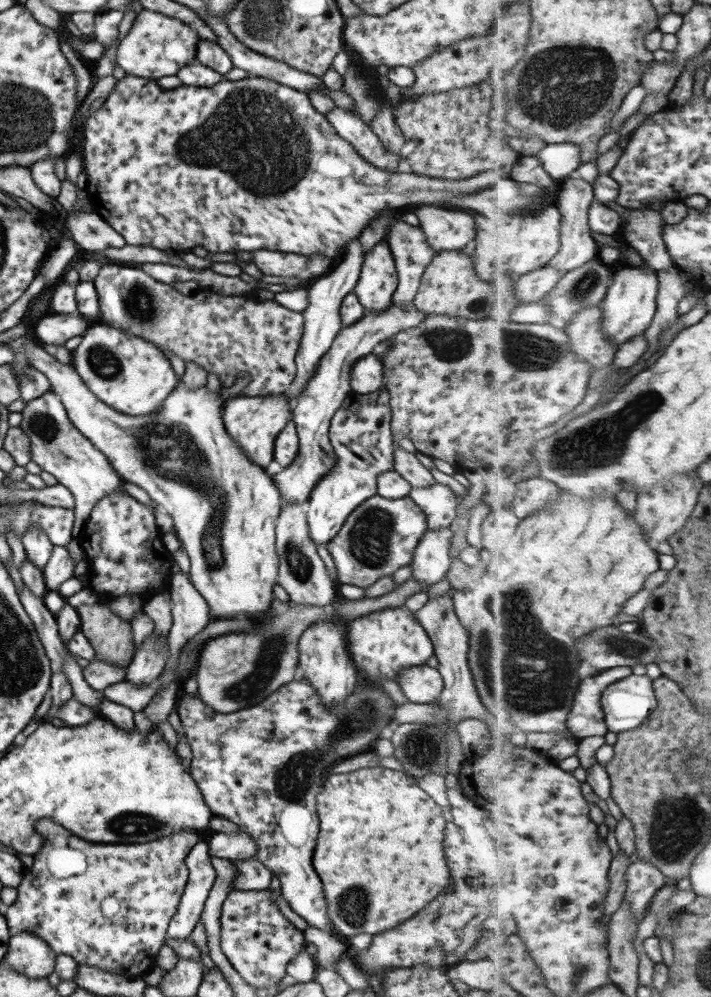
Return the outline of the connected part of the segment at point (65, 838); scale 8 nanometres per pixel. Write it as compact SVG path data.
M49 818L38 820L34 826L34 832L44 841L32 856L31 868L16 886L15 902L3 908L9 932L31 931L42 938L56 956L67 954L77 964L96 966L128 979L142 978L154 968L155 956L167 938L168 922L176 913L188 877L184 858L199 841L197 832L180 830L151 842L124 845L85 842Z

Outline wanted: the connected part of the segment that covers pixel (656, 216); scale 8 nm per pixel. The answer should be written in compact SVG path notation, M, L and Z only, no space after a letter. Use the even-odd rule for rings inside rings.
M630 209L630 215L624 220L621 228L621 236L647 264L655 270L665 270L669 267L677 266L672 254L668 251L668 246L664 239L665 218L661 216L661 211L649 209Z

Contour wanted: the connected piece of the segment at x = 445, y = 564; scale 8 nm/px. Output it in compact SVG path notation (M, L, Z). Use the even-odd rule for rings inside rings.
M448 528L425 530L409 564L412 568L410 577L429 586L445 577L450 565L447 545L451 540L452 532Z

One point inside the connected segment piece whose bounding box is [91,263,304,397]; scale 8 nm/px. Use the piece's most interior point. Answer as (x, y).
(224, 334)

